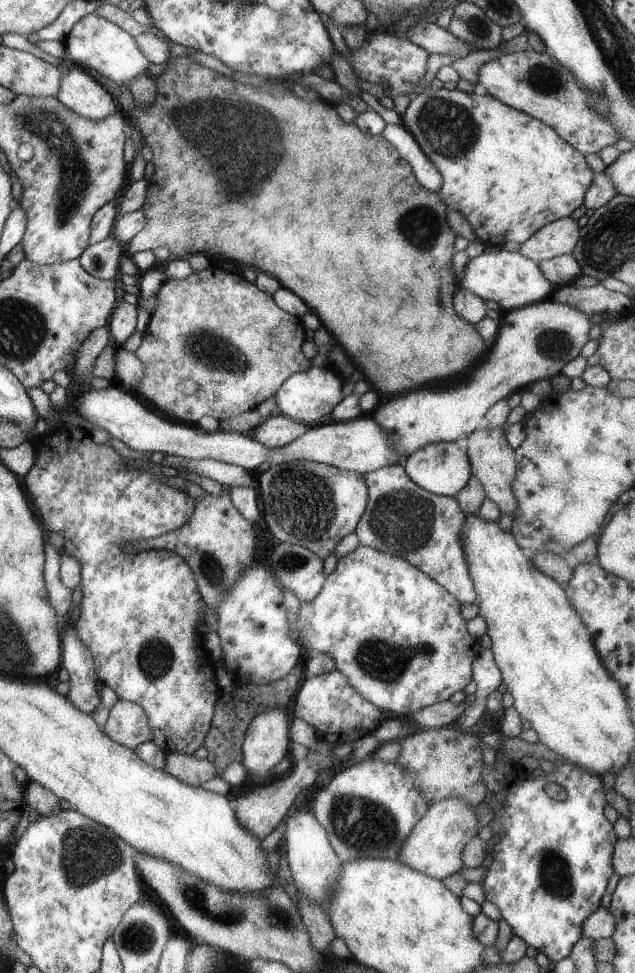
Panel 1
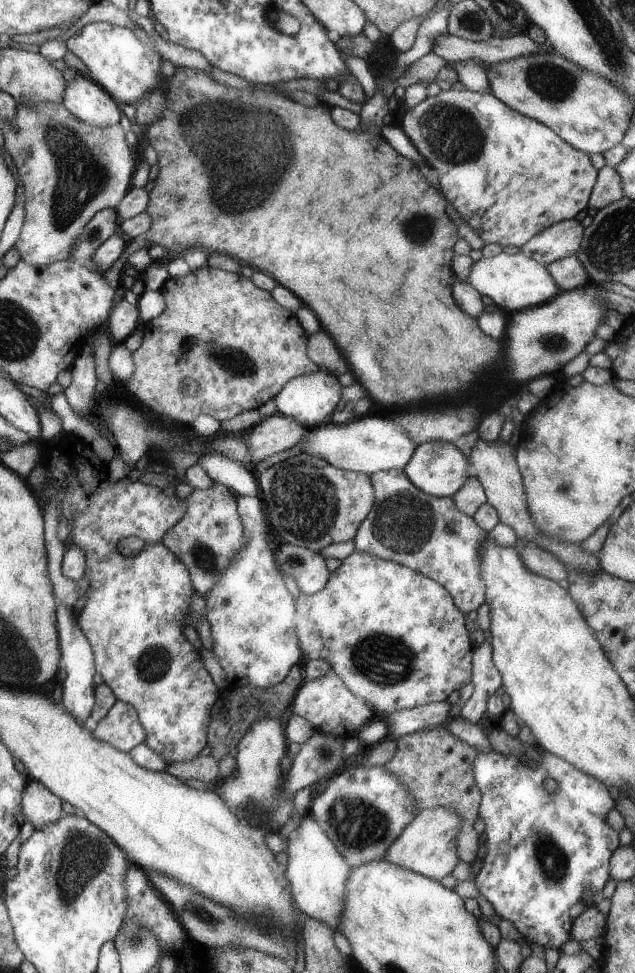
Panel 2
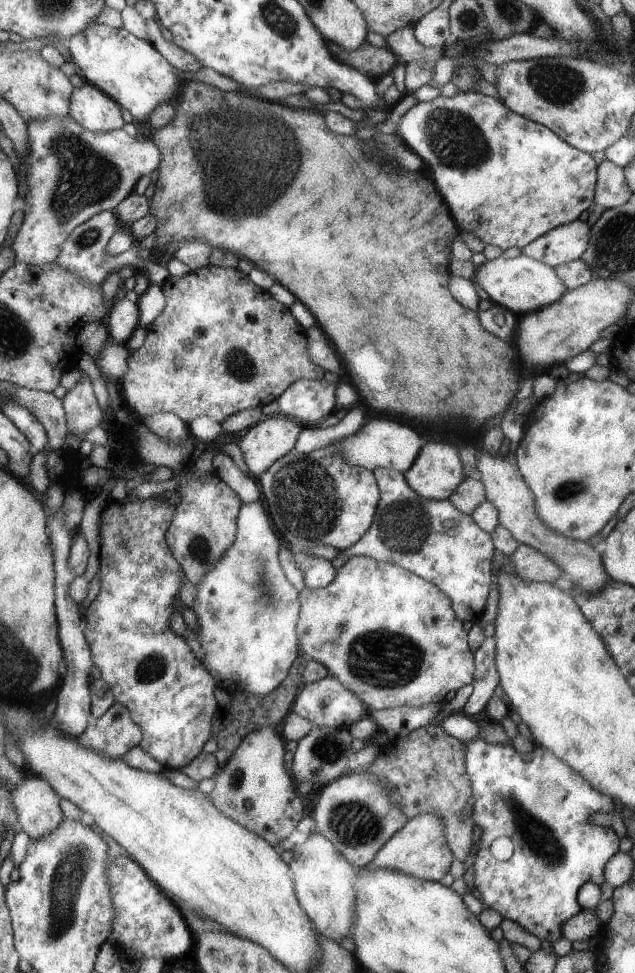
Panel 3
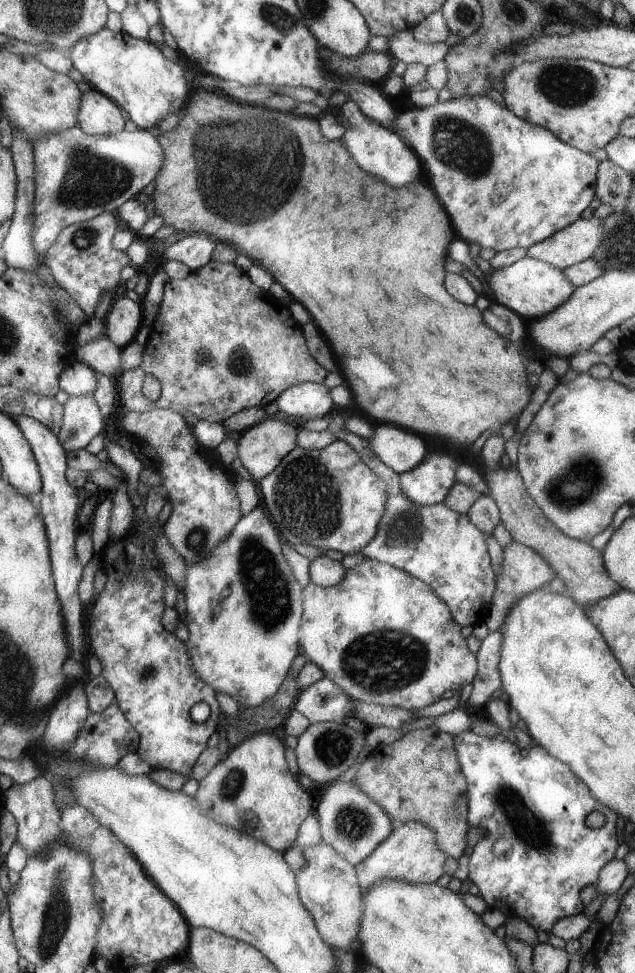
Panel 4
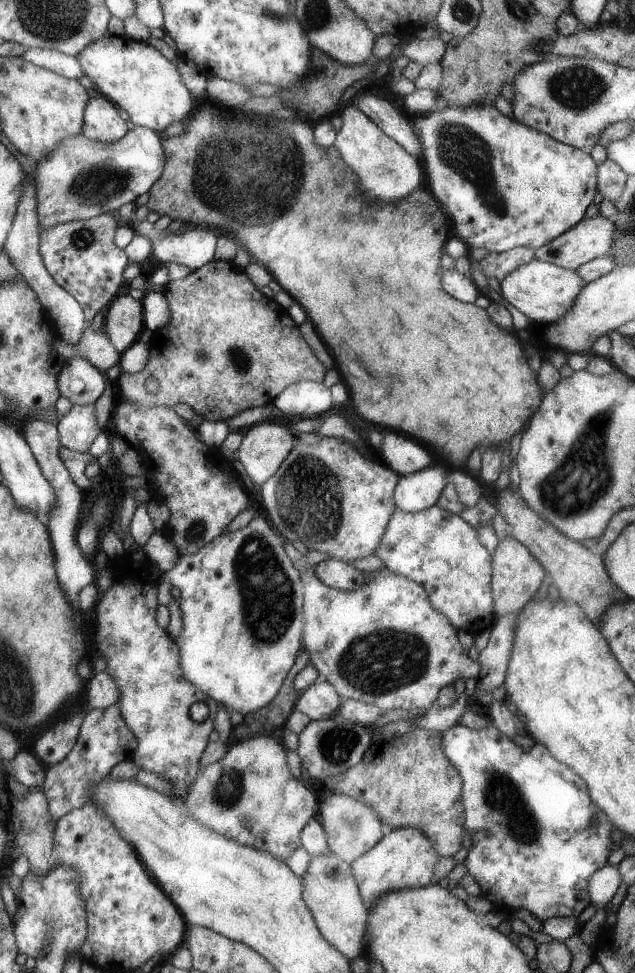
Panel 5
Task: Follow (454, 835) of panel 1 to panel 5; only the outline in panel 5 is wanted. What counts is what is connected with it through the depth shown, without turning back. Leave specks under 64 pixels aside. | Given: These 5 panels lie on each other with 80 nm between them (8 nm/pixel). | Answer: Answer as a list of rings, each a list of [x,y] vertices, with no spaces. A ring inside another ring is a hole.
[[[400,828],[387,831],[383,840],[360,859],[350,862],[359,892],[369,909],[388,896],[388,892],[424,888],[432,884],[434,868],[440,860],[439,852],[431,844],[430,838],[416,828]]]

